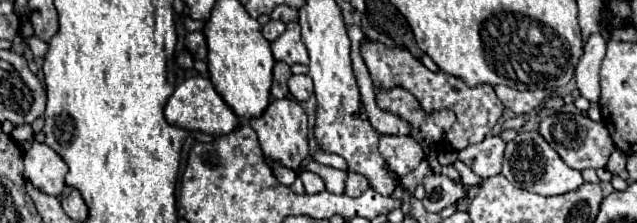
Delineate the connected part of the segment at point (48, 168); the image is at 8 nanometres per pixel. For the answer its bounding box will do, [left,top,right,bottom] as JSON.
[24,141,68,197]

